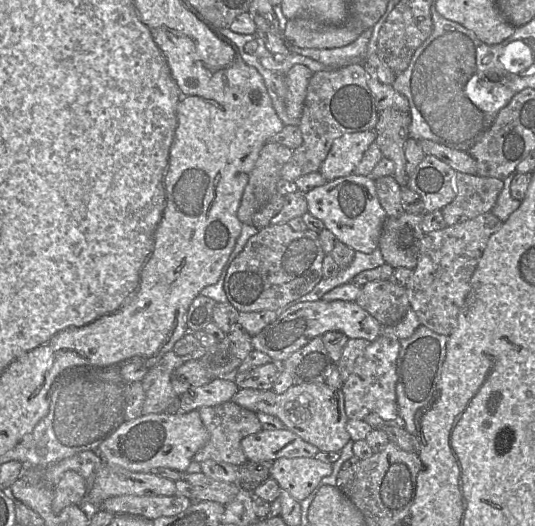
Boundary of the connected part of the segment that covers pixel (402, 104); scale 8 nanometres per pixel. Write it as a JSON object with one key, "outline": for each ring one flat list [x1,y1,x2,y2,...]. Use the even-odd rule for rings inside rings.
{"outline":[[366,62,363,67,367,73,367,84,375,99,378,112,385,109,395,109,403,112,410,112,408,99,399,93,391,84,384,84,379,81,375,70]]}

